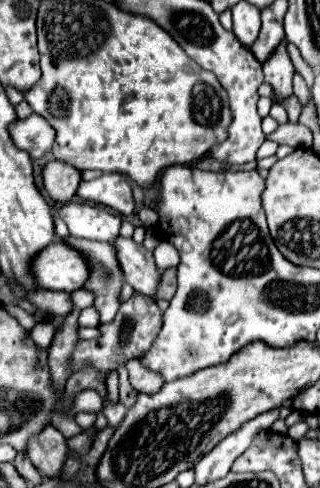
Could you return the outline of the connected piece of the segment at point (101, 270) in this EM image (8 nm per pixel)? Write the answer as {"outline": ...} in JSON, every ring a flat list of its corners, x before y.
{"outline":[[74,236,64,238,64,242,78,250,88,262,88,280,84,290,94,294,94,308,100,314,100,322,110,322,120,308,120,290,124,286,124,272,116,260,116,250,112,242,80,240]]}

